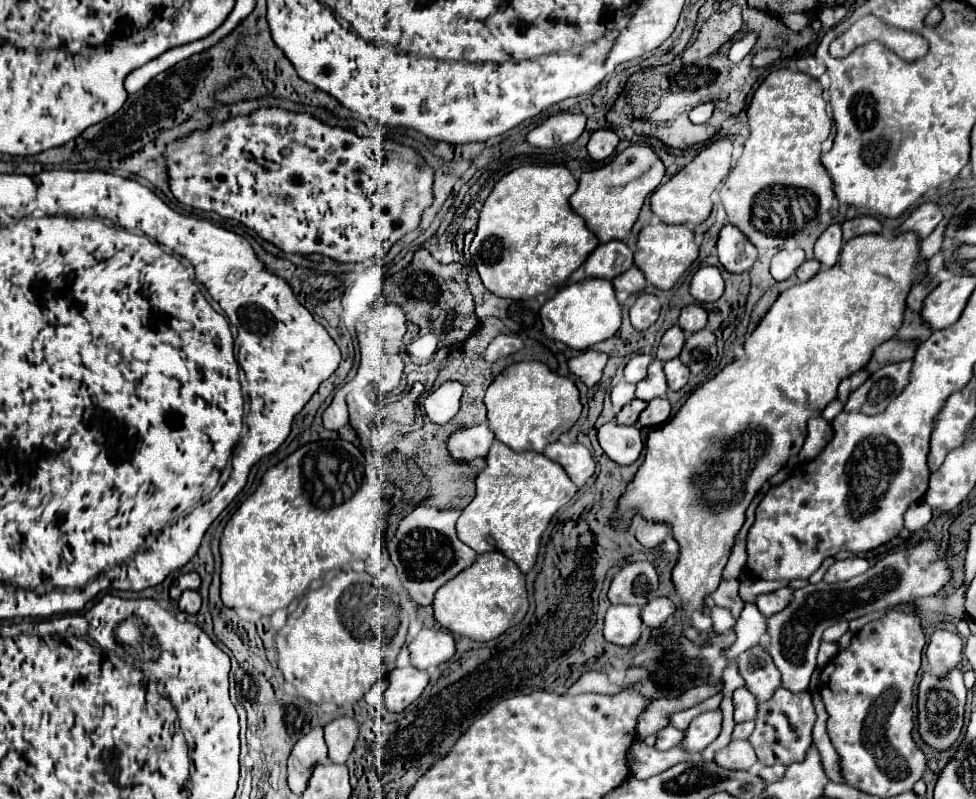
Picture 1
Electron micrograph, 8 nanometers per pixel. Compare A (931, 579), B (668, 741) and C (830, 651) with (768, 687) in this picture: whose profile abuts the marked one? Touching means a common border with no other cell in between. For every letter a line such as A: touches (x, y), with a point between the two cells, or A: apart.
A: touches (775, 664)
B: apart
C: apart

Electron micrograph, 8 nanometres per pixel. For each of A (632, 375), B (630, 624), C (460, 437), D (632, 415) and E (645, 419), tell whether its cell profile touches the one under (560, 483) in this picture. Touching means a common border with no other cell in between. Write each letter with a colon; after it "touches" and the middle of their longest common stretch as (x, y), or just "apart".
A: apart
B: apart
C: touches (489, 448)
D: apart
E: apart

